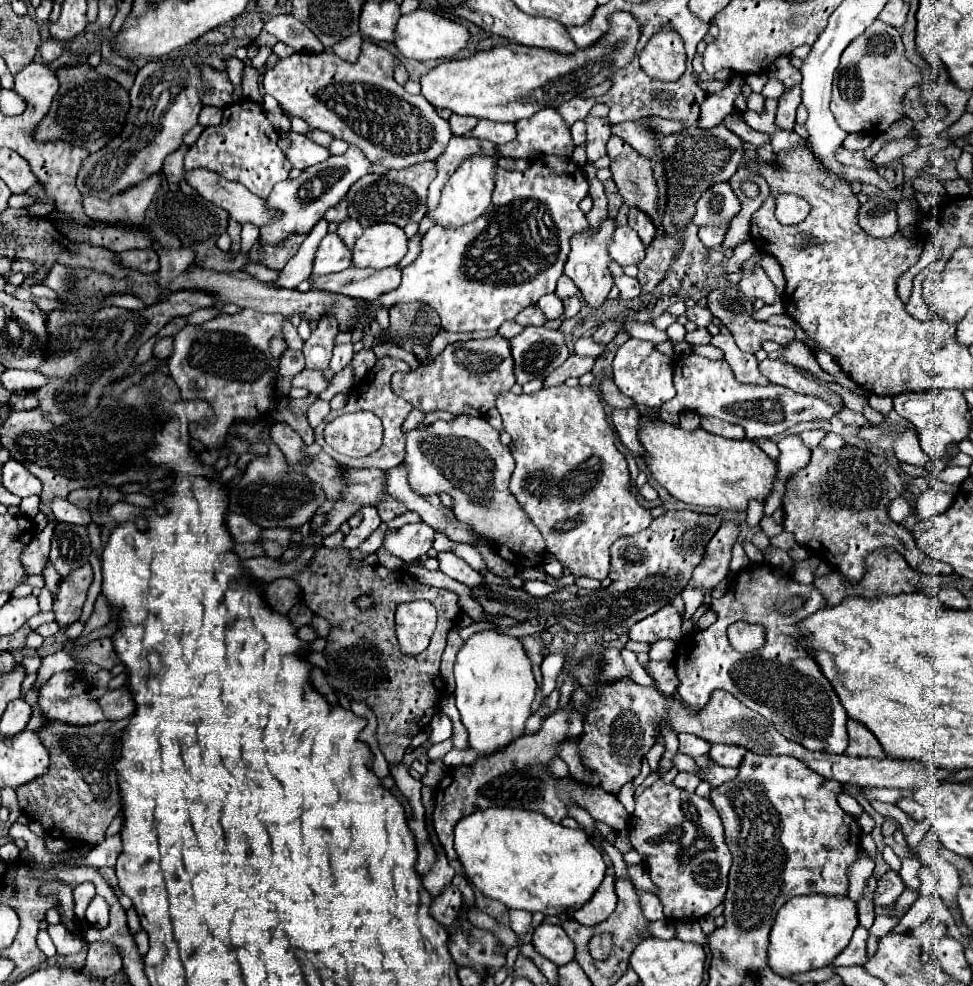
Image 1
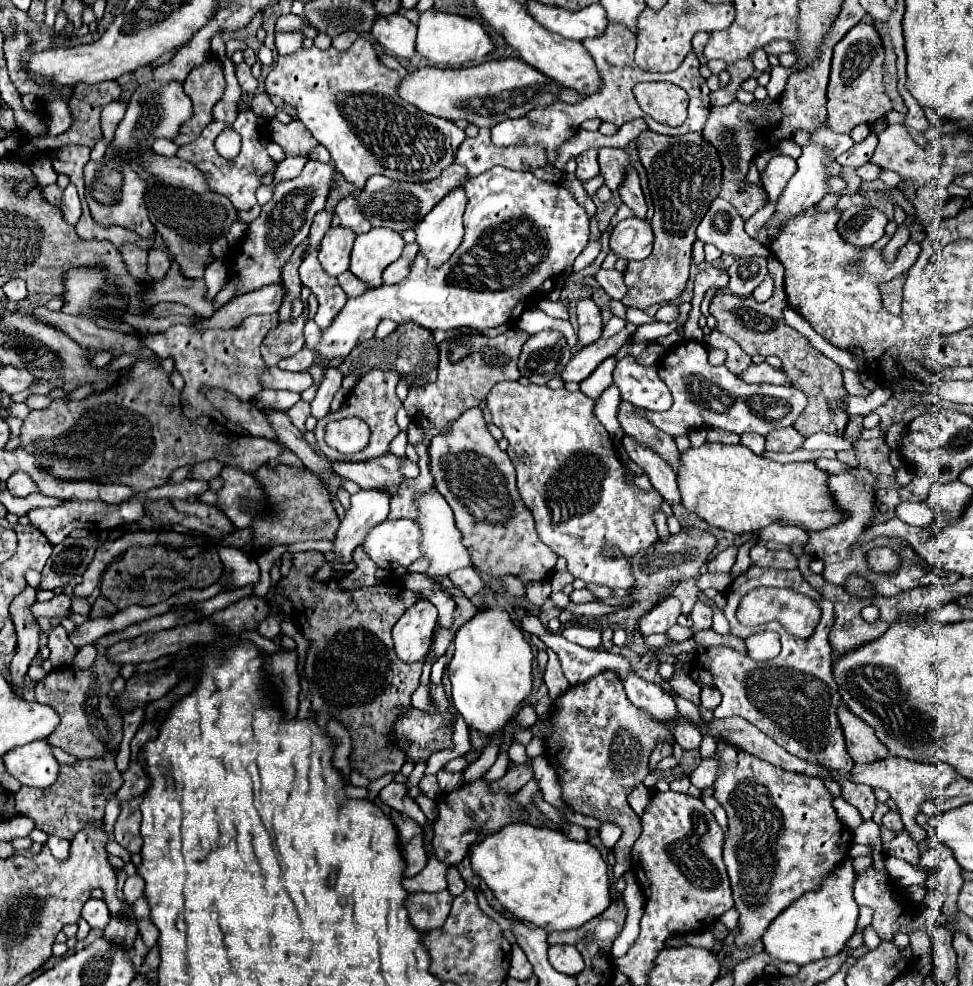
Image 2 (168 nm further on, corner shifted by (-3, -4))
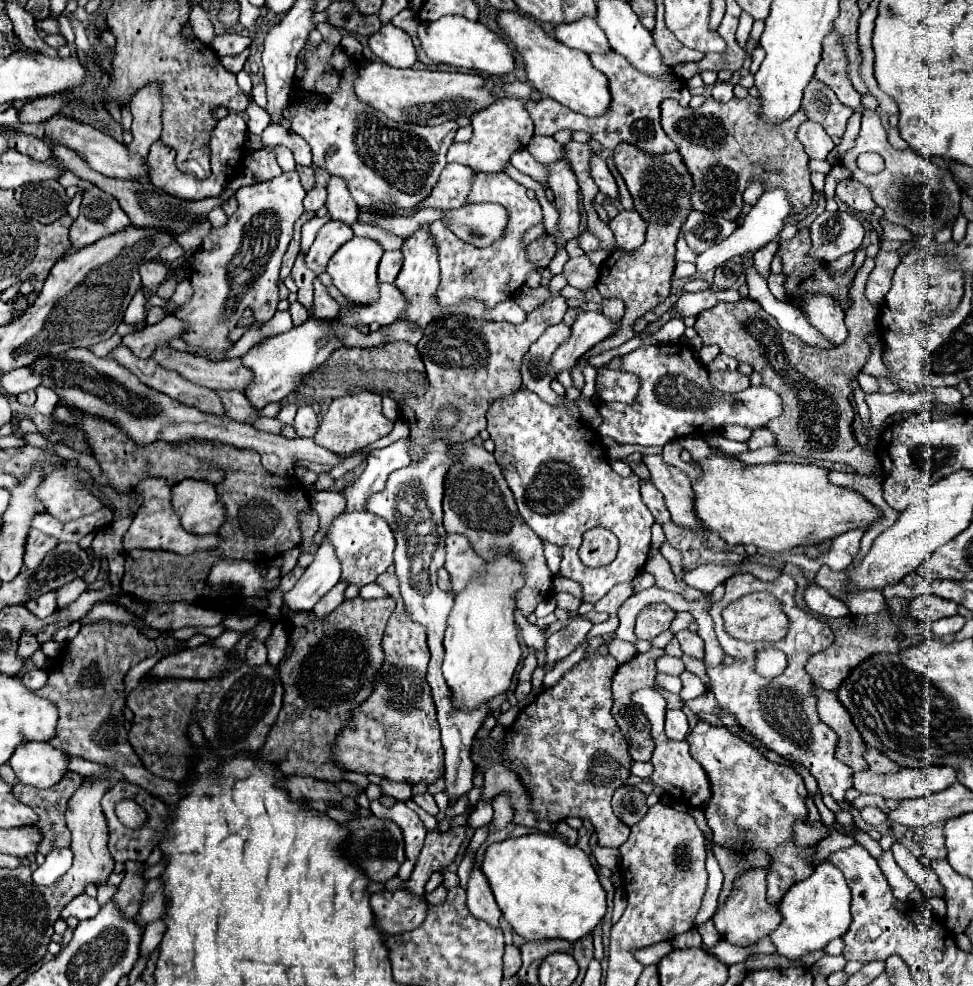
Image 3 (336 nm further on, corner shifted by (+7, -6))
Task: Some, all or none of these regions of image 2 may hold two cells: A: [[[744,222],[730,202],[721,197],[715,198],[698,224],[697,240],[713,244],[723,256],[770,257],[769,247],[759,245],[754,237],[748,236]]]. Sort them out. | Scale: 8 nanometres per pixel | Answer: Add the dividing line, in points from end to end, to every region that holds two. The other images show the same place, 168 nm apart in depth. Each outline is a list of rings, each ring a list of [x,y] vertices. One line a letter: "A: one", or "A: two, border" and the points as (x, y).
A: one

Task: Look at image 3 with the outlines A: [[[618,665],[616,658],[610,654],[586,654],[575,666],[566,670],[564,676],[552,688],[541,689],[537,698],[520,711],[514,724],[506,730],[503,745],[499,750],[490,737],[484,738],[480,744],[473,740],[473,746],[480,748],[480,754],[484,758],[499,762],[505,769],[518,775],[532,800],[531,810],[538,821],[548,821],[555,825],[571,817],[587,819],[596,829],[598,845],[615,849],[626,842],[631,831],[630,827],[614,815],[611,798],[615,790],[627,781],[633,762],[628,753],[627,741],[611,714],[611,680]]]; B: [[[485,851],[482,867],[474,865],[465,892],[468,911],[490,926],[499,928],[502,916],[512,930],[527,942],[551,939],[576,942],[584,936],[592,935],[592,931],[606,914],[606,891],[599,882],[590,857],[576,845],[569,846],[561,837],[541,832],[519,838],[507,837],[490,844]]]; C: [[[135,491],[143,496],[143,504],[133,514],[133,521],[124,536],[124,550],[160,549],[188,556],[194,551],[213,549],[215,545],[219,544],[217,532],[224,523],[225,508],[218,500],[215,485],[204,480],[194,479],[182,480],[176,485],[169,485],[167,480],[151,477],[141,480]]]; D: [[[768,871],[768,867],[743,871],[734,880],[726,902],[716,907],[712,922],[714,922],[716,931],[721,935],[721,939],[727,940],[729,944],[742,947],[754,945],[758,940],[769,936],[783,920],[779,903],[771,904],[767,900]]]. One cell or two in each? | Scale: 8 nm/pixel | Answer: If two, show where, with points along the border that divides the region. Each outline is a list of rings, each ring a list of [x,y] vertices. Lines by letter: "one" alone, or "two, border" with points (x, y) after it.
A: one
B: two, border (481, 868), (492, 892), (501, 915)
C: two, border (173, 485), (170, 508), (181, 525), (188, 532), (199, 536), (216, 534)
D: one

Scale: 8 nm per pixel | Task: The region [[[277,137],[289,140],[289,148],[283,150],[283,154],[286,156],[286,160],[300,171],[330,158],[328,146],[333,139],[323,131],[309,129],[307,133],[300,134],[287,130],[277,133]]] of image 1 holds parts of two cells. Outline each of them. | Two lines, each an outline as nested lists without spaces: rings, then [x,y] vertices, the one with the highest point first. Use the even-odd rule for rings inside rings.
[[[309,129],[309,131],[307,131],[307,133],[304,133],[304,135],[313,140],[315,144],[324,146],[324,148],[328,148],[328,146],[333,142],[332,136],[319,130]]]
[[[287,130],[286,132],[277,133],[277,137],[287,138],[289,140],[289,148],[283,150],[286,160],[291,162],[294,168],[303,171],[314,164],[320,164],[330,158],[328,148],[315,144],[313,140],[297,132]]]

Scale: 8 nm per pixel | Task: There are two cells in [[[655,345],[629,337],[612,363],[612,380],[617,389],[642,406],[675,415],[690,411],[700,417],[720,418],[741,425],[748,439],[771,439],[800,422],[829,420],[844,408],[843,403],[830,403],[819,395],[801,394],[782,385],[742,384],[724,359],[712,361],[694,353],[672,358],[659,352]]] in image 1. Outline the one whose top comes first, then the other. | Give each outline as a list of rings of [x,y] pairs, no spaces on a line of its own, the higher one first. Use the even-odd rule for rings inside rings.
[[[630,338],[625,343],[622,343],[617,354],[615,354],[613,360],[612,380],[617,386],[618,390],[621,390],[625,396],[634,400],[635,403],[639,403],[642,406],[648,406],[648,408],[660,409],[663,403],[668,400],[672,400],[676,396],[676,391],[673,383],[672,376],[672,357],[662,354],[655,347],[656,344],[648,342],[646,340],[638,340],[638,338]]]
[[[694,353],[672,359],[672,376],[676,396],[663,403],[660,410],[675,415],[690,411],[700,417],[720,418],[741,425],[748,439],[771,439],[800,422],[829,420],[844,408],[843,403],[830,403],[819,395],[801,394],[782,385],[739,383],[724,359],[712,361]]]

